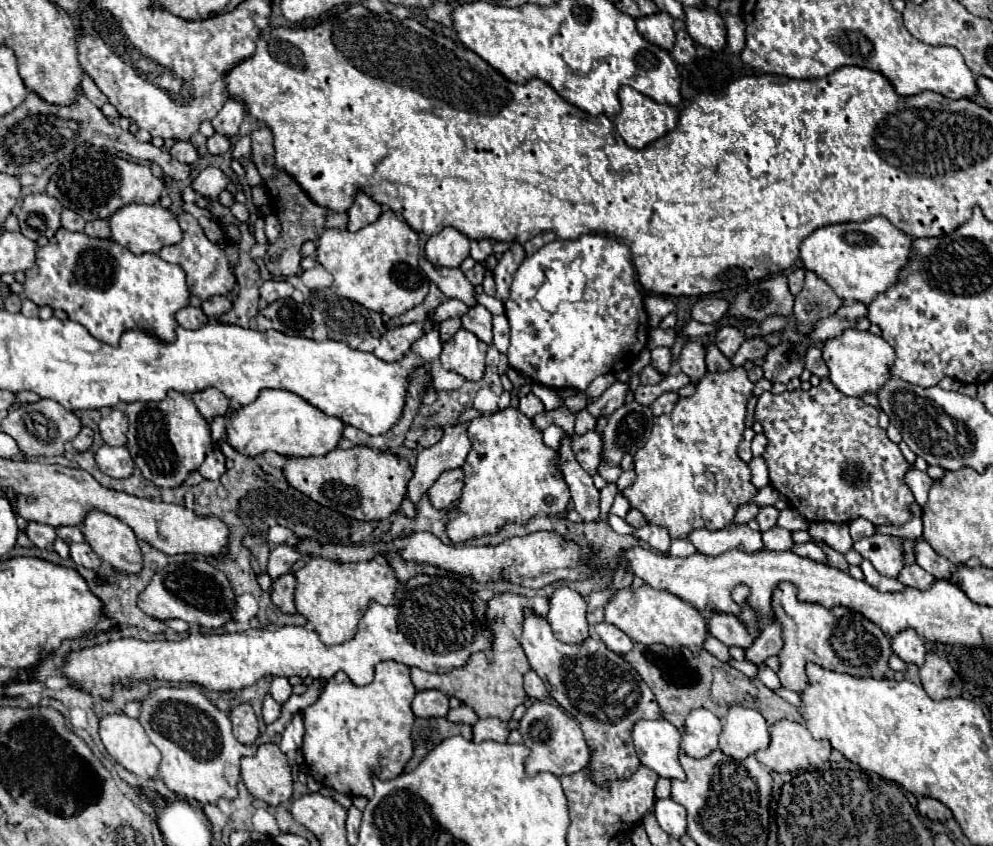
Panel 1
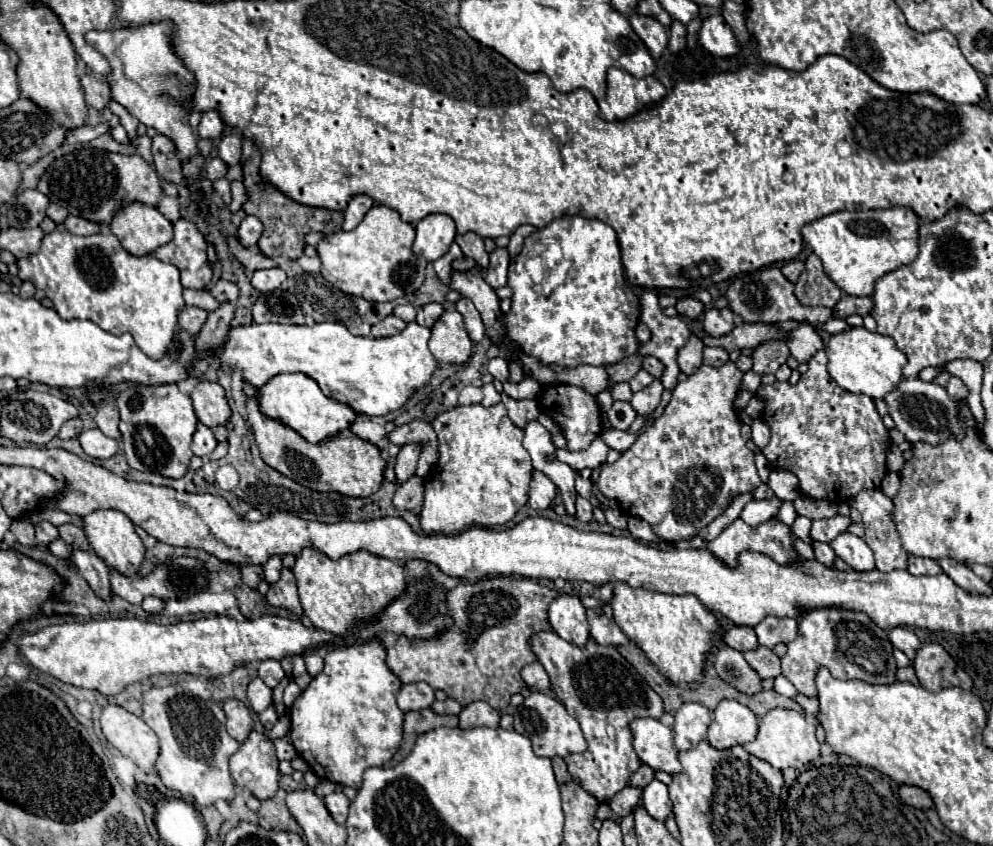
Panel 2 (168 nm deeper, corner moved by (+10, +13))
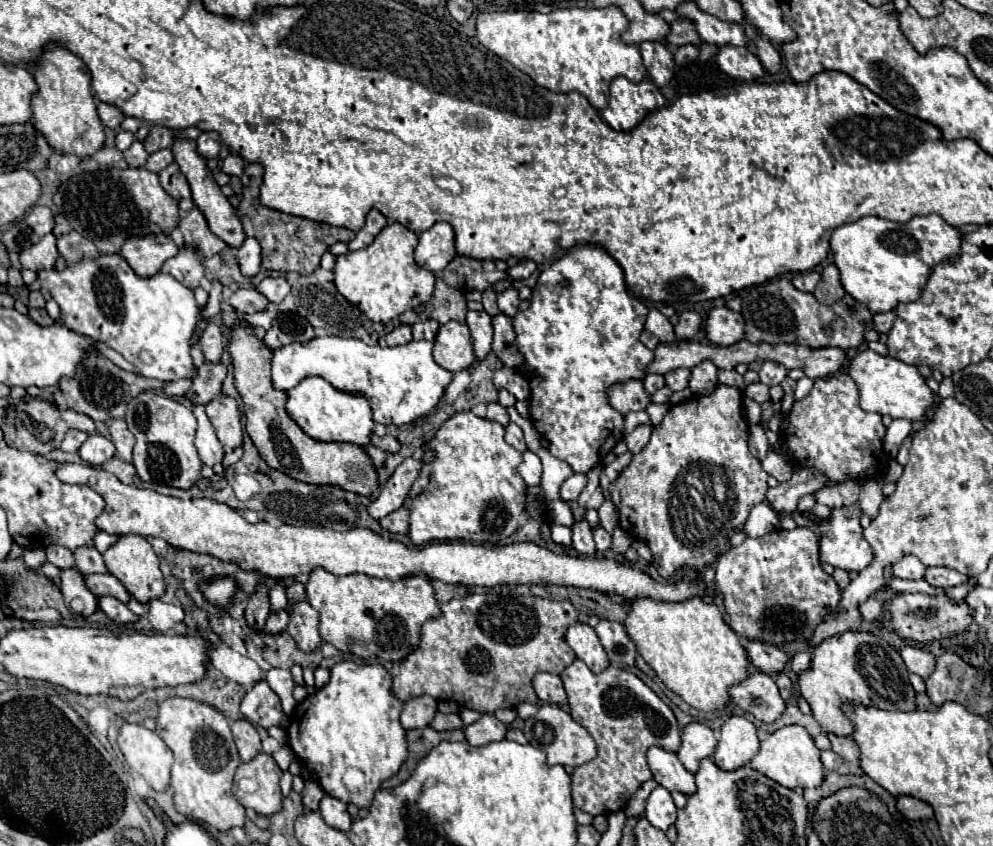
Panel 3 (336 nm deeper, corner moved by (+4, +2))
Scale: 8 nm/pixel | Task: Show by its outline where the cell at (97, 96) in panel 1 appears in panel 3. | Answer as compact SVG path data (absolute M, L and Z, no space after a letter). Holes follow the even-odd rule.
M97 101L97 111L99 111L101 121L103 121L105 127L109 127L109 129L117 129L117 127L121 125L121 121L125 119L125 115L123 115L117 107L107 105L107 103L101 103L101 101Z

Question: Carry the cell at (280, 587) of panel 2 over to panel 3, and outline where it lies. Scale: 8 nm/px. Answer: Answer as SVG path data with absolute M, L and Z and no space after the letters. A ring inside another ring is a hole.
M307 601L293 603L291 623L289 623L287 633L295 637L297 647L303 649L305 653L319 649L319 645L323 643L319 635L319 613Z

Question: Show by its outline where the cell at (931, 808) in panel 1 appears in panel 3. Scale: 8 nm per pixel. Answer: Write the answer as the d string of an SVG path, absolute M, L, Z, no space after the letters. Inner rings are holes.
M901 795L897 797L897 811L913 821L929 821L933 817L931 805L927 805L921 799L915 799L911 795Z

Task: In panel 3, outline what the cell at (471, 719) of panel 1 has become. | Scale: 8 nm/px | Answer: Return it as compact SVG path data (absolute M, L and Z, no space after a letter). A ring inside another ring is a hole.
M437 713L431 727L435 731L451 731L451 729L461 729L463 727L463 721L459 715L455 713Z

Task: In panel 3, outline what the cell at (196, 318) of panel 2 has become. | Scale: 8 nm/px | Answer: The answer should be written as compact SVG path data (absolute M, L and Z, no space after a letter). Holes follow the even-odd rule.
M209 323L209 327L205 329L203 337L201 337L201 347L205 353L205 359L211 363L221 363L223 359L223 335L221 335L221 327L217 323Z

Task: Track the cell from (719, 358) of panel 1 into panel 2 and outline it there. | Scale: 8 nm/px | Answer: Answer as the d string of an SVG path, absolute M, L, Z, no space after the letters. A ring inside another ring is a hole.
M705 346L703 348L703 364L709 364L713 368L719 368L723 366L725 362L729 360L729 354L721 348L711 348L711 346Z

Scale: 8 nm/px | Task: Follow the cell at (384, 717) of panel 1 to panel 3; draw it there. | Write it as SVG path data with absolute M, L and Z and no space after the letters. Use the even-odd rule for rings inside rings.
M341 661L331 669L331 679L323 689L295 705L295 713L289 717L287 745L327 795L367 809L381 783L393 777L407 759L405 729L399 723L401 707L403 703L391 693L391 673L385 667ZM349 767L365 775L365 787L359 793L351 793L343 783Z

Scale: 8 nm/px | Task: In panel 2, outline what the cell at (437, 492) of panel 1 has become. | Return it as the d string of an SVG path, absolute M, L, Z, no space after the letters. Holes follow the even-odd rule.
M411 476L407 482L403 482L399 486L399 490L395 492L393 504L399 510L413 510L419 512L421 510L421 498L423 498L425 486L423 486L423 478L419 476Z

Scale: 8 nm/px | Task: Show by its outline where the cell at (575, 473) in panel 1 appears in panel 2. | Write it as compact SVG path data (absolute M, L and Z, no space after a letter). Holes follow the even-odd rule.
M579 494L575 496L575 508L577 508L577 518L581 520L581 522L591 522L593 520L593 506L589 504L589 500L585 500L585 498L581 498Z

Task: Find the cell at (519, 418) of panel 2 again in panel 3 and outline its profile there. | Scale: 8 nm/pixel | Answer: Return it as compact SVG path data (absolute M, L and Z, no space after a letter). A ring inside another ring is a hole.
M509 423L507 429L505 429L505 441L515 447L517 451L525 451L525 441L523 441L523 431L515 425L515 423Z

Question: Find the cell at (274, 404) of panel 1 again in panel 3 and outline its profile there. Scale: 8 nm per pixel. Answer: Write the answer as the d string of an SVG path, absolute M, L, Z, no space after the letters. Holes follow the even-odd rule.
M307 377L297 387L287 391L287 413L293 421L317 441L347 441L355 445L369 445L375 429L369 401L361 393L343 393L321 377Z

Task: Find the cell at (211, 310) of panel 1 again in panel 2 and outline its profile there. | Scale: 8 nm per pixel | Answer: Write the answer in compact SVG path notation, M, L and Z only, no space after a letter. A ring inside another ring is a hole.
M217 280L217 282L209 288L209 294L211 294L217 302L235 302L235 300L237 300L237 294L239 294L239 288L237 288L237 284L233 284L233 282Z

